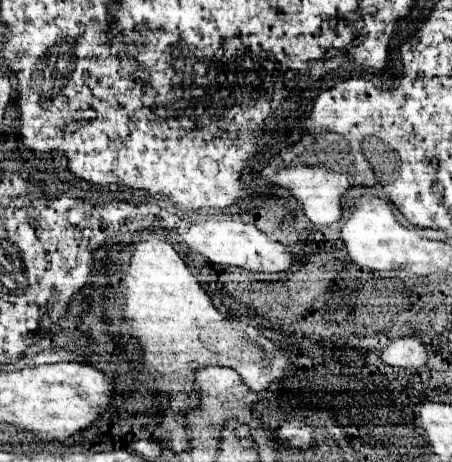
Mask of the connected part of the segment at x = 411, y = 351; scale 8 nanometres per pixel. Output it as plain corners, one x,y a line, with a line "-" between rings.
395,338
379,352
381,360
393,368
419,368
427,362
427,352
417,338

